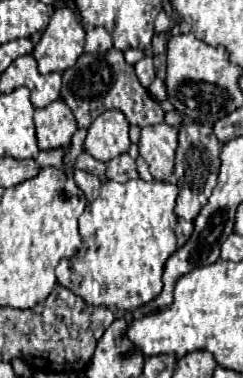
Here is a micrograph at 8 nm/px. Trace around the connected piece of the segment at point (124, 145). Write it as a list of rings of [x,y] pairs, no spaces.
[[[107,110],[95,118],[87,130],[85,152],[101,162],[109,162],[129,150],[129,124],[119,110]]]

